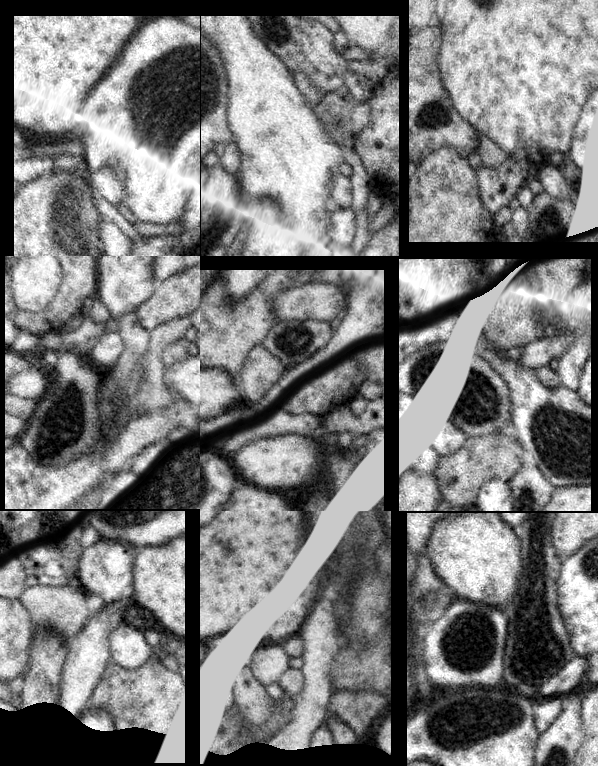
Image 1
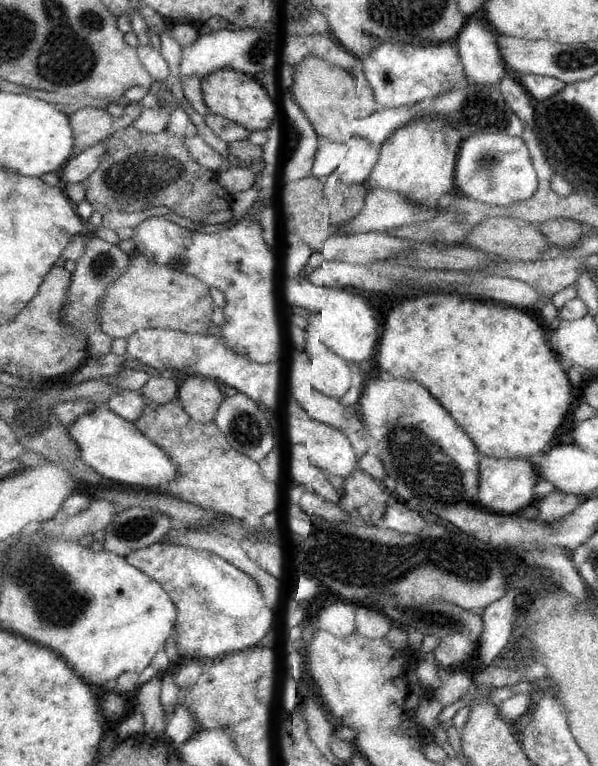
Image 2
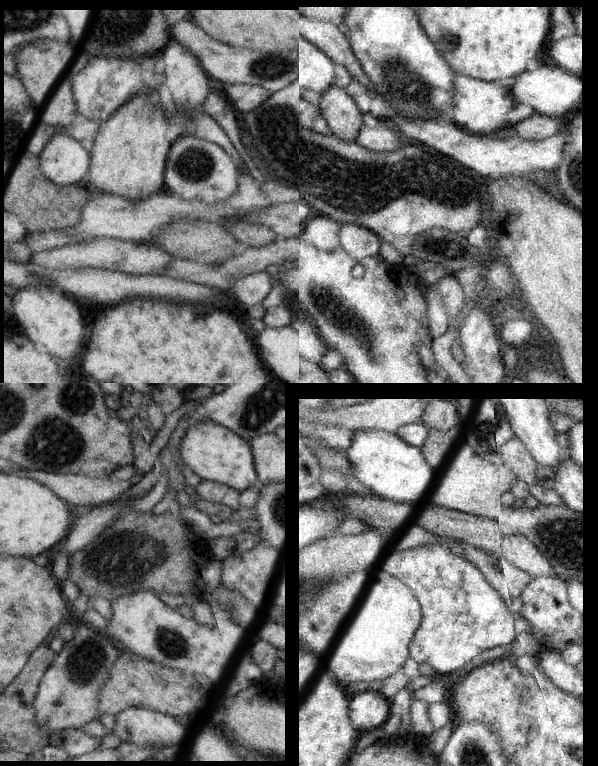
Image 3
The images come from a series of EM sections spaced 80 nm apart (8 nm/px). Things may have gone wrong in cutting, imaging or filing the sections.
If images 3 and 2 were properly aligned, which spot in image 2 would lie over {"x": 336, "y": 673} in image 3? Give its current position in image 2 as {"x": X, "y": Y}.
{"x": 79, "y": 671}

